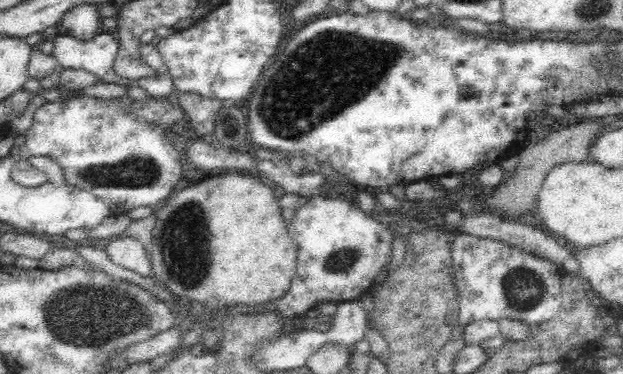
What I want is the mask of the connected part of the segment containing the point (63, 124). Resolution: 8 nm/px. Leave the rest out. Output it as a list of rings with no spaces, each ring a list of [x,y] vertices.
[[[79,96],[79,98],[71,98],[71,100],[65,100],[65,102],[45,102],[43,106],[39,106],[35,110],[35,118],[33,118],[33,124],[31,128],[27,130],[27,142],[25,142],[25,150],[29,152],[31,158],[35,156],[49,156],[53,160],[57,160],[65,172],[65,182],[75,186],[75,188],[81,188],[85,192],[91,192],[95,194],[101,202],[109,204],[109,212],[111,216],[121,216],[121,214],[129,214],[131,210],[135,208],[141,208],[141,206],[155,206],[159,204],[163,198],[167,198],[171,192],[173,192],[173,186],[179,182],[181,178],[181,160],[179,160],[179,150],[165,138],[165,130],[171,128],[175,122],[179,122],[183,118],[183,110],[173,102],[173,98],[149,98],[145,102],[135,102],[131,100],[129,96],[125,98],[117,98],[117,100],[103,100],[103,98],[95,98],[95,96]]]

